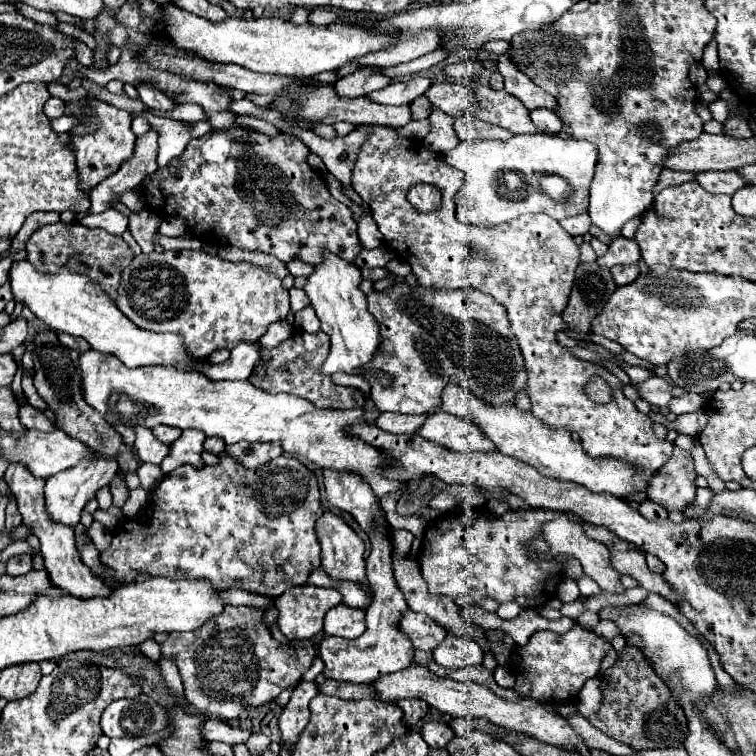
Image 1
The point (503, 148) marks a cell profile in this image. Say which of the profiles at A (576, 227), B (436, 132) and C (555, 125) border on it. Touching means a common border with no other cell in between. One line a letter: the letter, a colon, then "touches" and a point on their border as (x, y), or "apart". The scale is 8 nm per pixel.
A: touches (572, 215)
B: touches (453, 147)
C: touches (549, 133)

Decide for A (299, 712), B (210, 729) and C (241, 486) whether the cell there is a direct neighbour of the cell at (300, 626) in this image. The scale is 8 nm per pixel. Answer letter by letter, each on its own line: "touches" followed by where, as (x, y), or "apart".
A: apart
B: apart
C: touches (290, 587)

